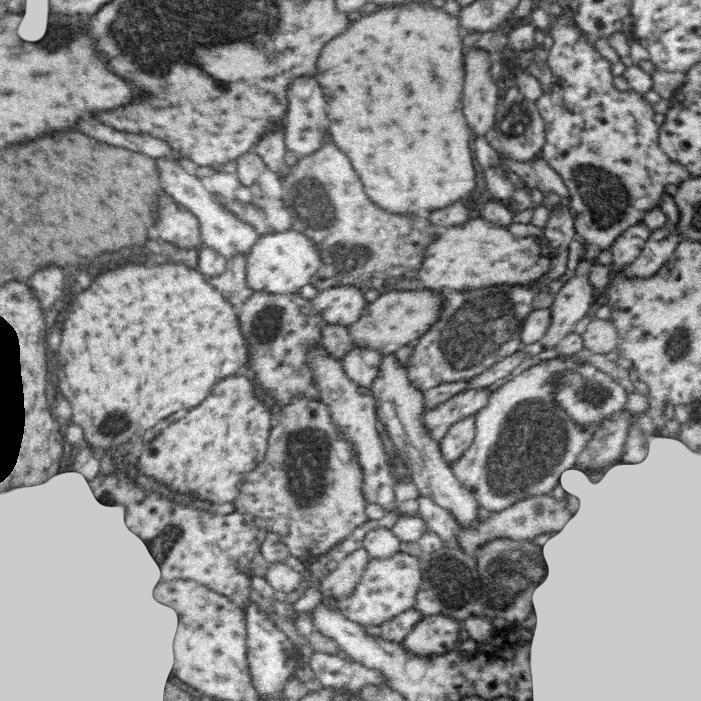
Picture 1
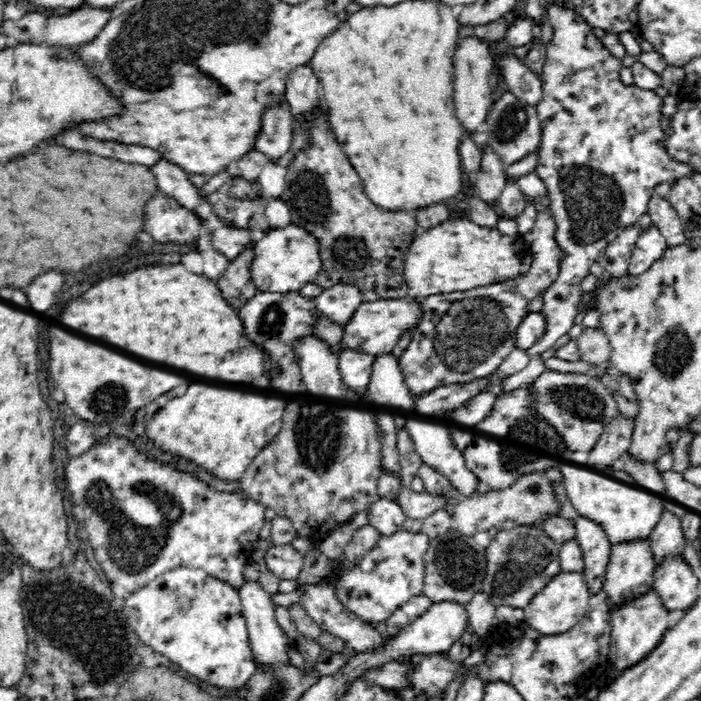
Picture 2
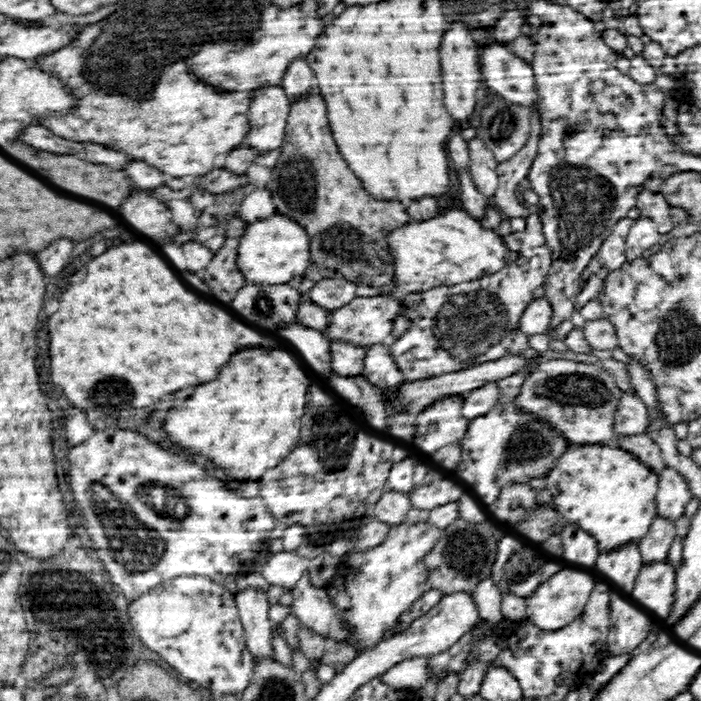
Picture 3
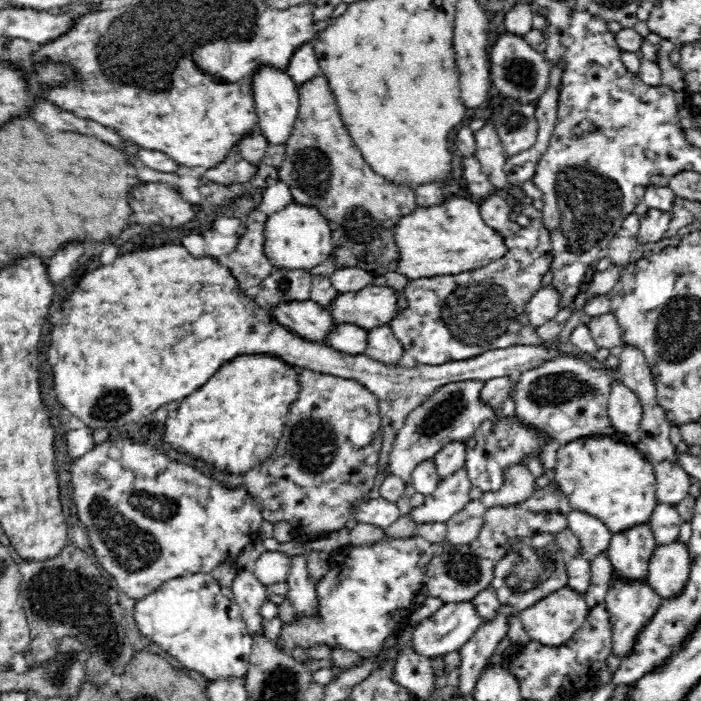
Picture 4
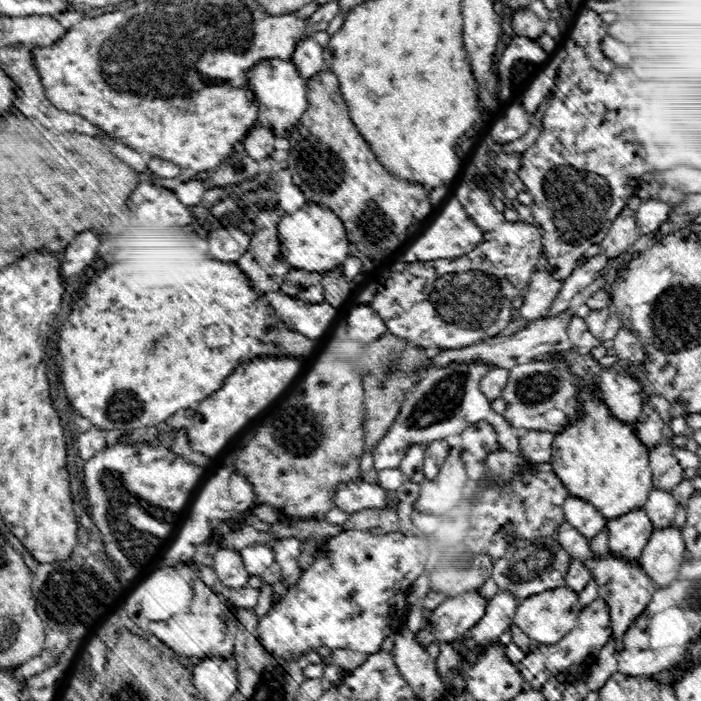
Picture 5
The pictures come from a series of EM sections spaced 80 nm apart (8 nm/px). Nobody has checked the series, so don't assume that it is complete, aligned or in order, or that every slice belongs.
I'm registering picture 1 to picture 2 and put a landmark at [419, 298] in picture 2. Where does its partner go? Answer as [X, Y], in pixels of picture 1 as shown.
[429, 291]

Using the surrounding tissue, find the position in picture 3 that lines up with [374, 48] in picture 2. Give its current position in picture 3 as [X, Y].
[367, 47]

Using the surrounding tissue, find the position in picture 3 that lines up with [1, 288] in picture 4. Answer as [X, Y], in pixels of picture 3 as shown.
[1, 274]

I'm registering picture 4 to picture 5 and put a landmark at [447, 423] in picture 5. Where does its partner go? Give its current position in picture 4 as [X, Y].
[457, 430]

